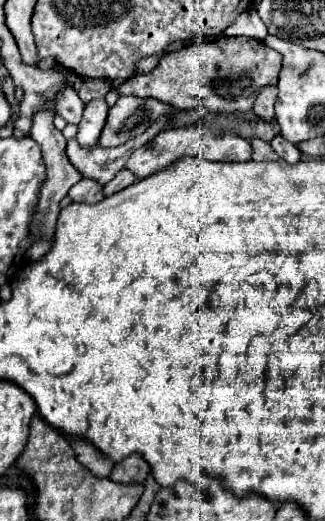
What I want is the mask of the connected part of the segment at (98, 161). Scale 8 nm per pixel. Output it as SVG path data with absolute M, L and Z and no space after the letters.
M162 118L156 124L152 124L144 134L140 134L140 136L136 136L136 138L128 140L126 144L116 146L116 148L94 146L92 150L86 150L76 140L68 140L66 156L68 156L68 160L72 162L72 166L82 176L92 178L92 180L96 180L100 184L106 184L106 182L110 182L116 176L116 172L120 172L122 168L126 168L128 156L134 150L146 146L158 134L158 130L162 130L166 124L168 124L168 118Z

